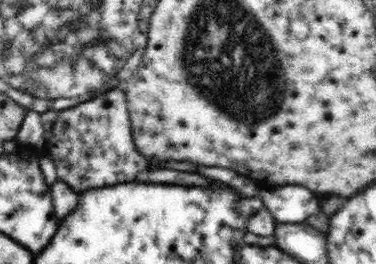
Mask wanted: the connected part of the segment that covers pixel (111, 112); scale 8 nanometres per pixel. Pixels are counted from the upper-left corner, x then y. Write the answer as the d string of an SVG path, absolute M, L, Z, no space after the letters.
M121 84L91 101L60 111L46 142L59 180L80 195L89 189L133 182L137 173L150 170L147 158L137 152L133 143L126 95Z

